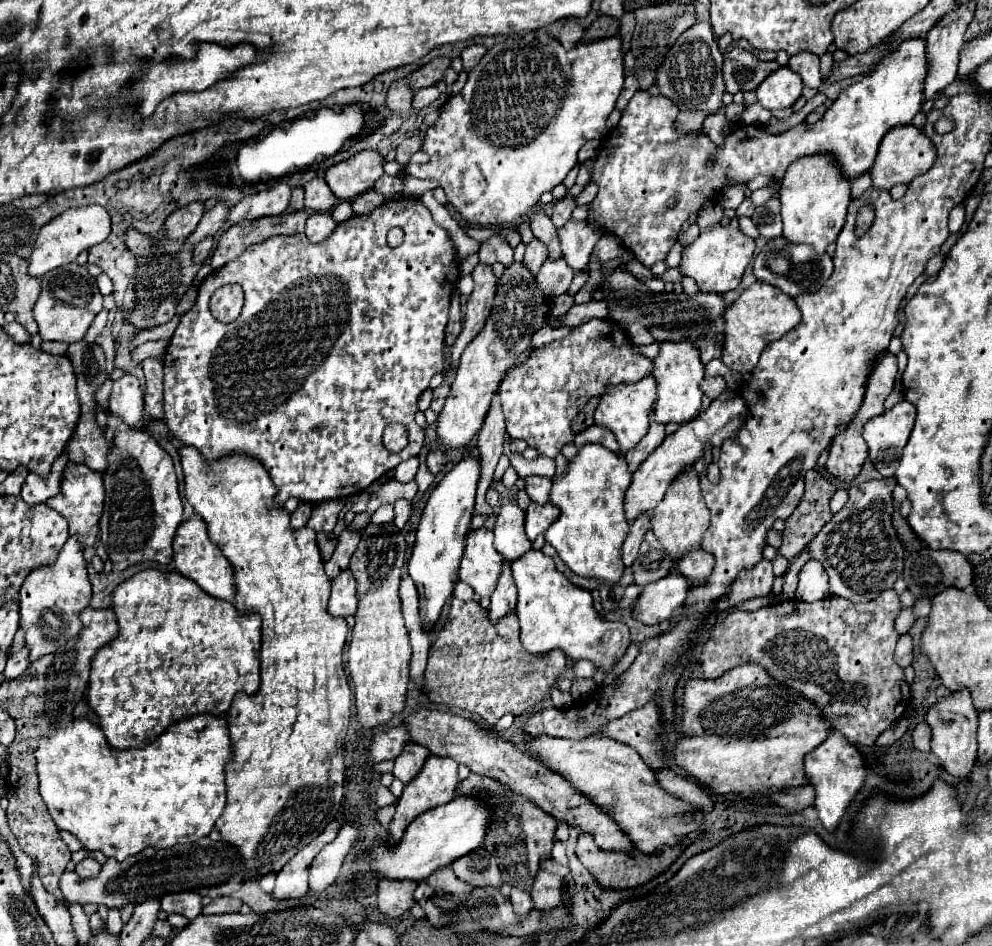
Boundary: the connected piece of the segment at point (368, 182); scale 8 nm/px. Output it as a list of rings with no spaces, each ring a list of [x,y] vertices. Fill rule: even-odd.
[[[360,151],[348,161],[336,163],[326,169],[326,183],[340,201],[352,201],[354,197],[372,189],[382,175],[384,159],[378,151]]]

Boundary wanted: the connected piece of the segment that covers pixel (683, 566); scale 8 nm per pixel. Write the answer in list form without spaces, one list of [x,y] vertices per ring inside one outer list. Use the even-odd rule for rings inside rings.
[[[704,549],[688,551],[688,555],[682,555],[678,559],[676,567],[688,581],[704,581],[714,569],[714,557]]]

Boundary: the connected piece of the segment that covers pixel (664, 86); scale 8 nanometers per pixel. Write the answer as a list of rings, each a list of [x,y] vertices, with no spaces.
[[[702,21],[690,27],[680,35],[680,39],[672,45],[662,65],[656,71],[656,85],[662,97],[672,99],[676,107],[682,111],[704,111],[704,115],[712,115],[722,107],[724,81],[722,81],[722,53],[718,49],[716,37],[712,35],[710,23]]]

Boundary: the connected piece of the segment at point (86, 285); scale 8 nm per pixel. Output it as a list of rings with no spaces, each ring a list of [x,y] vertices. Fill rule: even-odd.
[[[68,263],[58,269],[48,271],[42,277],[42,293],[34,303],[34,321],[38,323],[38,333],[42,341],[64,341],[74,343],[84,337],[92,319],[102,311],[102,295],[98,291],[96,279],[88,273],[84,265]]]

